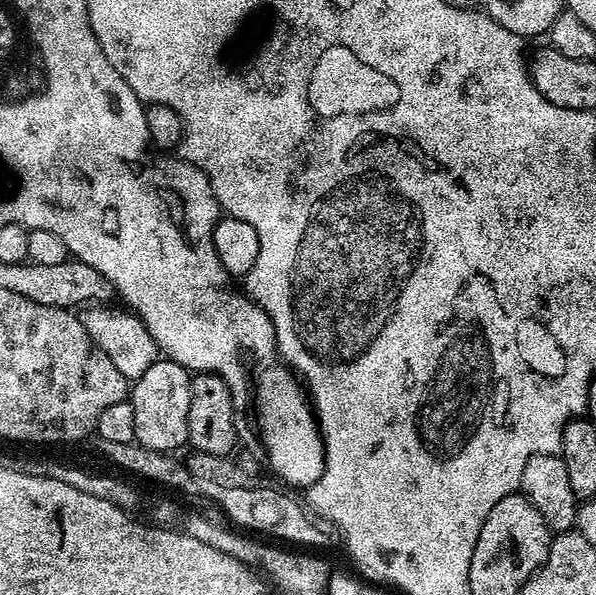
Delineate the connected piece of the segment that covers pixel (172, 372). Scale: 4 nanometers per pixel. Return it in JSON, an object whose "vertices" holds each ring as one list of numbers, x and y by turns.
{"vertices":[[160,358,142,377,133,381,128,399,136,410,136,441,148,450,177,453,178,447,189,441,188,410,192,402,192,376,174,360]]}

